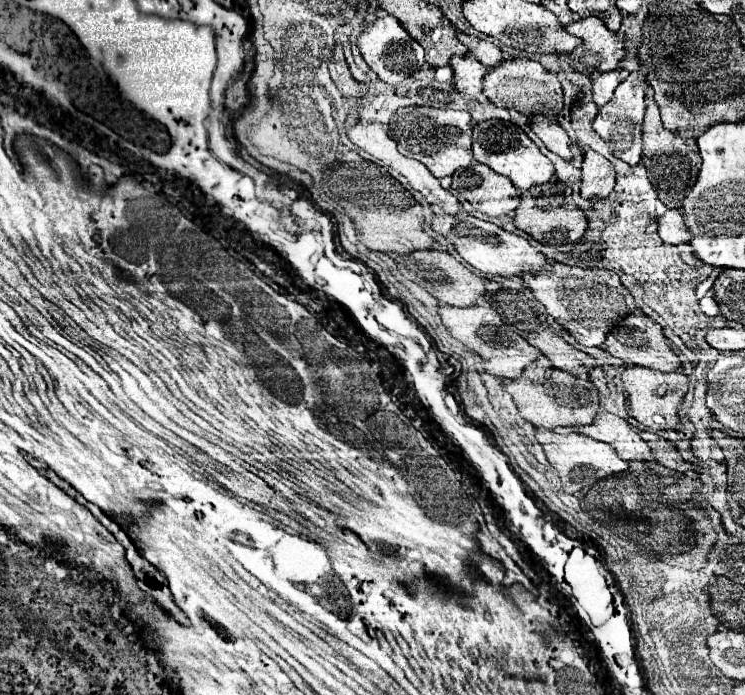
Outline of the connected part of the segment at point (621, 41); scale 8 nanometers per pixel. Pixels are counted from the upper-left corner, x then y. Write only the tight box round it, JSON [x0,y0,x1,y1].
[565,17,631,73]

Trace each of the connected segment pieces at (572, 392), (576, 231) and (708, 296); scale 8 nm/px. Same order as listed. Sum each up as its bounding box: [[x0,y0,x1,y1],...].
[[507,367,601,429],[513,183,589,245],[700,290,720,317]]

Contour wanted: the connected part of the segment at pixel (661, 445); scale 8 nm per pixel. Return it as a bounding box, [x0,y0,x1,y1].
[641,431,699,477]

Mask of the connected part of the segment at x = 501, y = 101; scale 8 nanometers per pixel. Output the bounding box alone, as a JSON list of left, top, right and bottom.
[485,59,563,117]

